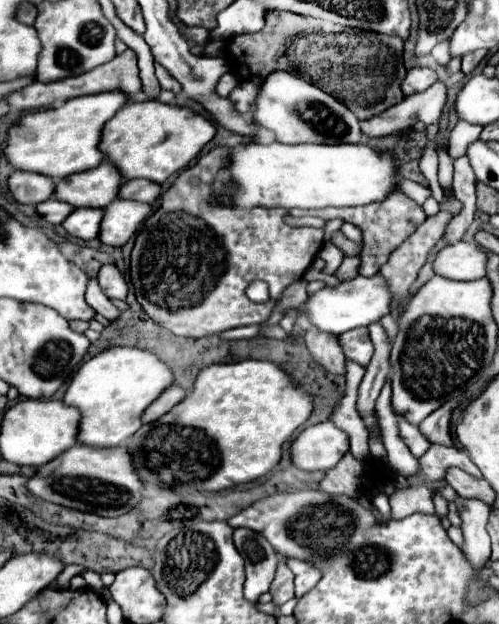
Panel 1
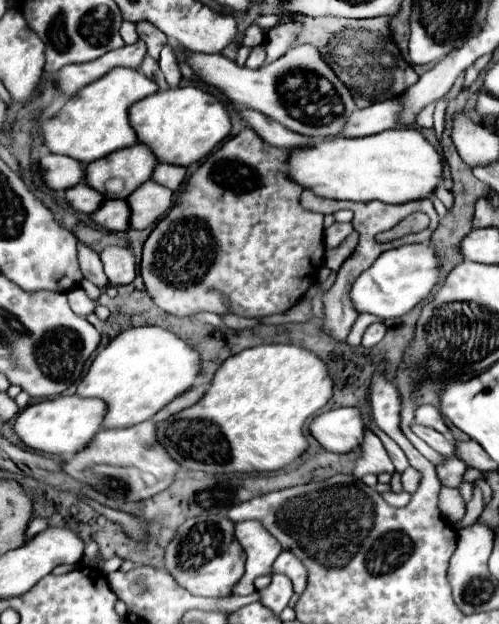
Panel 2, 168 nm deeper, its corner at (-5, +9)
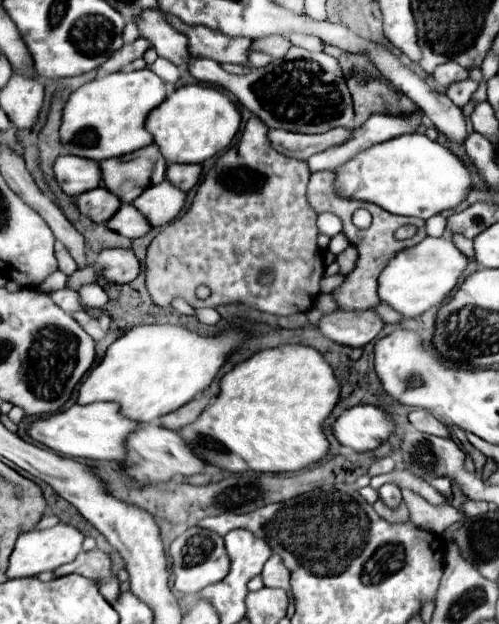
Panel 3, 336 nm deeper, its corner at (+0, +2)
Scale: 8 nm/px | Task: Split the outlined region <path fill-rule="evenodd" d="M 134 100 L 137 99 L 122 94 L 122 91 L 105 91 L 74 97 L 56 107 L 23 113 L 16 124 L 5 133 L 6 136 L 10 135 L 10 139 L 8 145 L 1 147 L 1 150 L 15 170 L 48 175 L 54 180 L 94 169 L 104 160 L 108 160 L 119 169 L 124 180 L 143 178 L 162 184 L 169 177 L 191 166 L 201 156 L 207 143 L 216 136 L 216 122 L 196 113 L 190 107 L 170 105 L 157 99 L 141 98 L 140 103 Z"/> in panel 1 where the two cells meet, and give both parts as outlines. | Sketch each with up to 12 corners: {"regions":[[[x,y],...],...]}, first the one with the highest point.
{"regions":[[[74,97],[23,113],[1,150],[54,180],[105,160],[103,127],[130,99]],[[131,98],[99,146],[124,180],[162,184],[191,166],[216,122]]]}

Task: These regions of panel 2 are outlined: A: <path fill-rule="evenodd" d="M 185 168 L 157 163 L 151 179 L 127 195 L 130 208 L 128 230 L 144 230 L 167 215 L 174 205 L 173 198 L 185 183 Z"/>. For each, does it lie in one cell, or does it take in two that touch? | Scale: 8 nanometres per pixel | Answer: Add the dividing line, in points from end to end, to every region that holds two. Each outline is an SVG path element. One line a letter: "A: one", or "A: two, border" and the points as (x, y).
A: two, border (149, 179), (164, 185), (175, 193)

